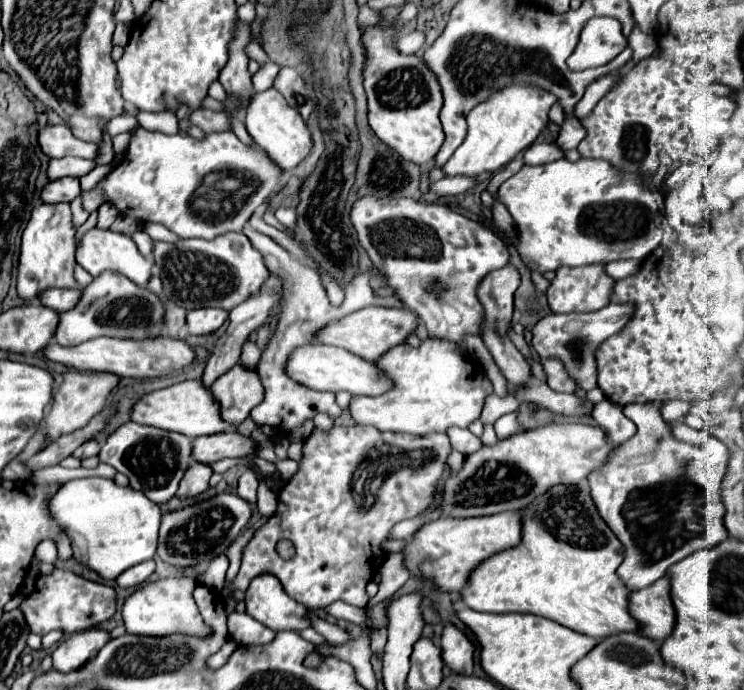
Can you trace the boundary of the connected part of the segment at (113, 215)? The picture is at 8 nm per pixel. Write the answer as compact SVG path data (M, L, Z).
M105 203L98 209L98 221L96 227L109 228L118 217L118 212L110 204Z

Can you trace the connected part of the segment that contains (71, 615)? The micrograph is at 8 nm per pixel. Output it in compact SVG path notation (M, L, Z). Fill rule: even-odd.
M54 569L50 575L38 577L34 593L24 597L18 609L24 613L30 633L46 635L48 631L54 631L54 629L64 633L76 633L76 631L92 629L114 615L116 591L110 585L88 581L68 569Z

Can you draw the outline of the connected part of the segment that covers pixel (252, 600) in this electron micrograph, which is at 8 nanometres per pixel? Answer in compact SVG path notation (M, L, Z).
M258 575L246 589L246 613L274 631L298 631L310 627L306 609L290 599L274 575Z

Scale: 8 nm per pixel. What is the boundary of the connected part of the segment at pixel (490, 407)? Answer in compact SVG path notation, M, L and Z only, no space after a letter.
M490 395L486 399L486 407L482 411L480 421L483 424L494 424L494 421L506 413L512 413L518 409L518 401L514 397L498 397L498 395Z

